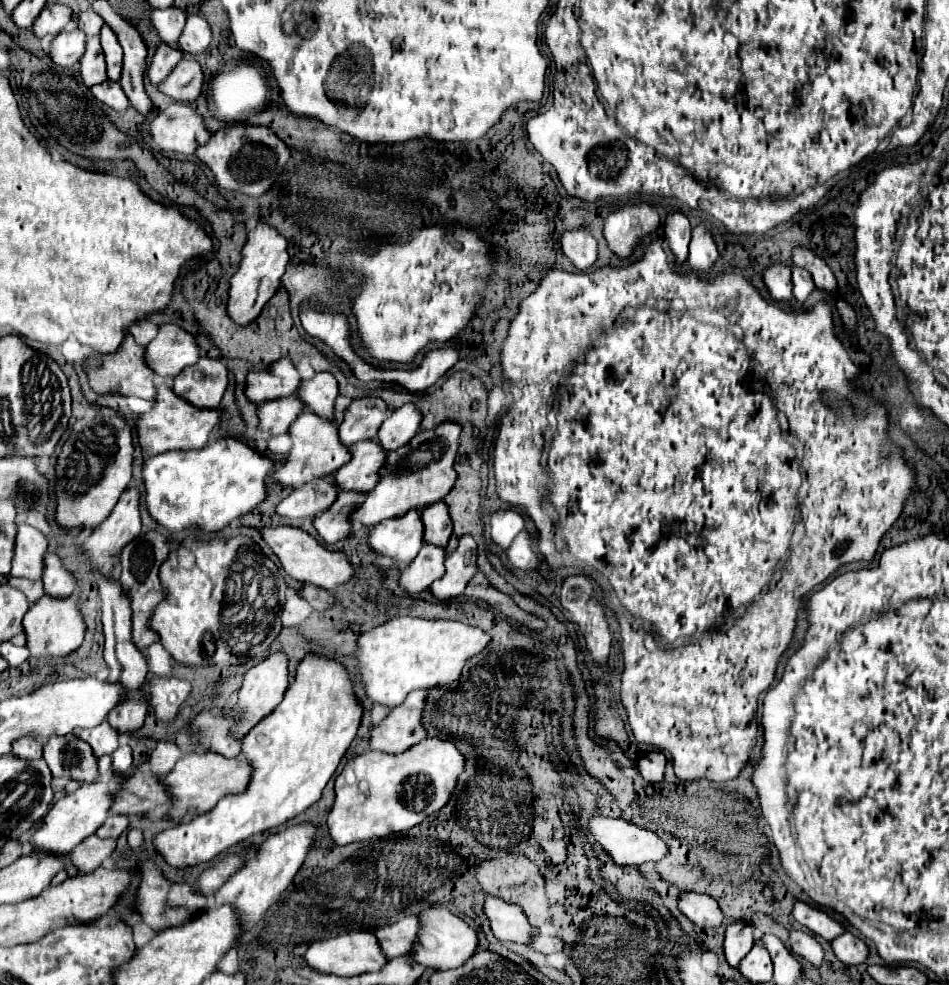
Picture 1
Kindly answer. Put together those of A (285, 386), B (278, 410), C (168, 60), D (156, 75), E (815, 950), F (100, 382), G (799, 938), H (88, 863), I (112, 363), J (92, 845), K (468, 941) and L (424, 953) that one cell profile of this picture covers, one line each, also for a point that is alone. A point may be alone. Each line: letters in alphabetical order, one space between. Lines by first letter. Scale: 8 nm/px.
A
B
C D
E G
F I
H J
K L

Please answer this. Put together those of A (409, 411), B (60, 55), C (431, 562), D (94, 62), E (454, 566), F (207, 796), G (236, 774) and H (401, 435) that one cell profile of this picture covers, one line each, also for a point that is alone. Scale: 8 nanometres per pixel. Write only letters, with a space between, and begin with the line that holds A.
A H
B
C
D
E
F G

